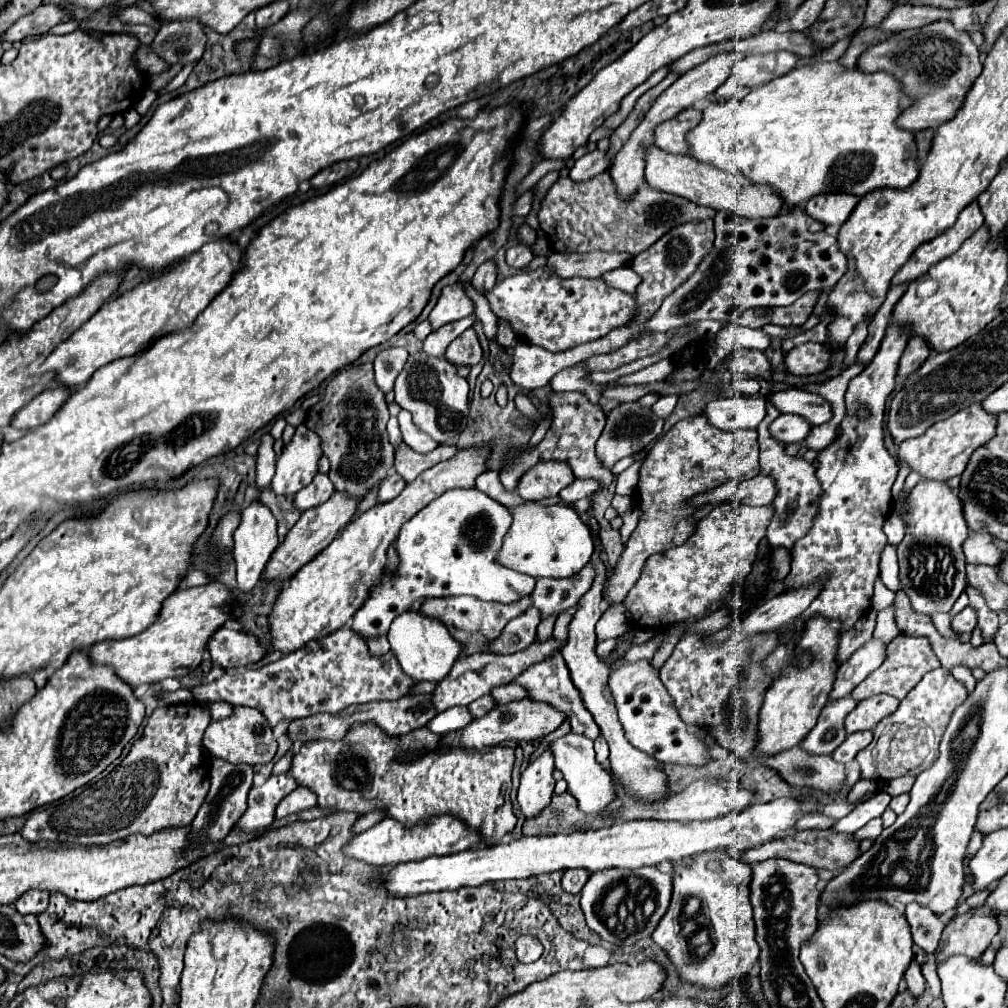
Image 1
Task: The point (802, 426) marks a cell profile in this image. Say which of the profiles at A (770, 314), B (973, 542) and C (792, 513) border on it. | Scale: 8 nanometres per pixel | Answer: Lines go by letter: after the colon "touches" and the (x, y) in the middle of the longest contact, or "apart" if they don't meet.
A: apart
B: apart
C: touches (773, 437)

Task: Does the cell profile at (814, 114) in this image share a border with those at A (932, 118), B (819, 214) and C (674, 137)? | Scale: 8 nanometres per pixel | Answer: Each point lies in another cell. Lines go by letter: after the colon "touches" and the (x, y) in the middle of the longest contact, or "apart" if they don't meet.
A: touches (902, 89)
B: touches (833, 192)
C: touches (693, 128)

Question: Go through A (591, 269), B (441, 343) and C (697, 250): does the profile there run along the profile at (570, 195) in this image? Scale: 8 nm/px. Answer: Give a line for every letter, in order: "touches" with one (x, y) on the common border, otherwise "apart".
A: touches (595, 250)
B: apart
C: touches (672, 228)

